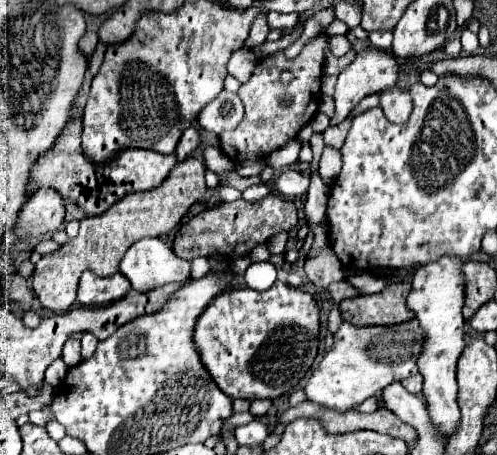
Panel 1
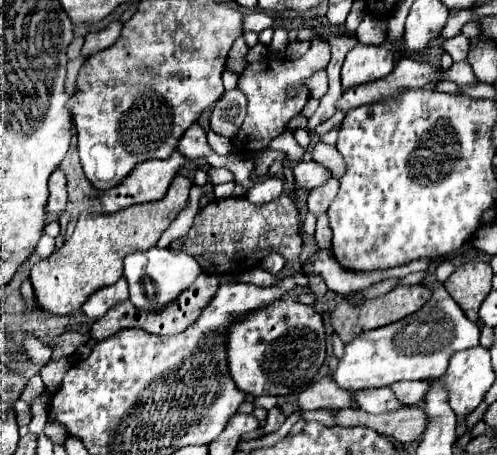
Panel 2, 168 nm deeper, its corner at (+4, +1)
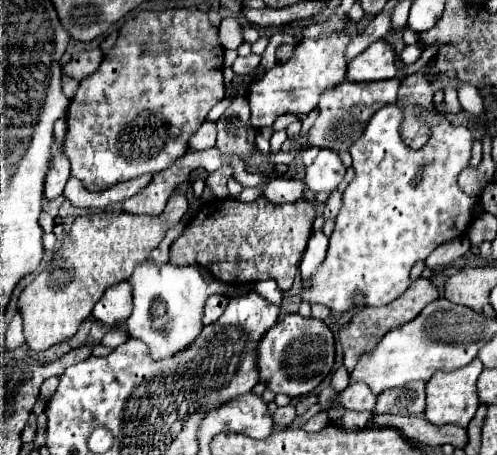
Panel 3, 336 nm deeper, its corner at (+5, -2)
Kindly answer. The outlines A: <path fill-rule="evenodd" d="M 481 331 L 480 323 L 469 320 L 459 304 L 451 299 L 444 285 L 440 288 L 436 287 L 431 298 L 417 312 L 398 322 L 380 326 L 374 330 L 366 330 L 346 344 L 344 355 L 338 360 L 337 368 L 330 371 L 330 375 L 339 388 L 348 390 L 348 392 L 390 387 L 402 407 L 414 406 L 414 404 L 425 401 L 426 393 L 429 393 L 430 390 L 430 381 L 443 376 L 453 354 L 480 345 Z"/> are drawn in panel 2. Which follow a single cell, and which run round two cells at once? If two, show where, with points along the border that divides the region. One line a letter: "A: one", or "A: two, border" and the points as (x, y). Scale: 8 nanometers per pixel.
A: two, border (429, 381), (424, 379), (400, 380), (389, 386)

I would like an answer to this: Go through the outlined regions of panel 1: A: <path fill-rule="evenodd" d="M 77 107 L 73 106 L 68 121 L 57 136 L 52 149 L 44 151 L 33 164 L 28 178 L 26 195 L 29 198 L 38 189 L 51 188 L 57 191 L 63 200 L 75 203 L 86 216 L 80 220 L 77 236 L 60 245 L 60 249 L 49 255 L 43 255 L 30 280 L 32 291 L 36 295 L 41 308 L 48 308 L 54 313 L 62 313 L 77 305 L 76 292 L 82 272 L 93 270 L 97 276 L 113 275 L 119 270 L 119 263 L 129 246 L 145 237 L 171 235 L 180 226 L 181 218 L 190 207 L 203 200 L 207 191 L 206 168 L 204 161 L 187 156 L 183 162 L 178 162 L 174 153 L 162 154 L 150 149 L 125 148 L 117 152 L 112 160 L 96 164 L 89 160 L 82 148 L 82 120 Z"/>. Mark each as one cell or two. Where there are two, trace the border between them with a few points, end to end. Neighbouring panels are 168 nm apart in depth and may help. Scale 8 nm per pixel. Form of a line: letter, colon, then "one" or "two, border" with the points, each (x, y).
A: two, border (177, 161), (168, 175), (155, 187), (129, 192), (102, 212), (86, 216)

